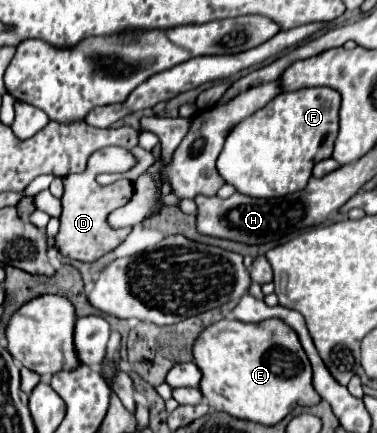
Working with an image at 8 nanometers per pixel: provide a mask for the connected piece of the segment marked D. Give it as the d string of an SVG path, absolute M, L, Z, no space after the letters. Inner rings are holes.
M90 172L84 174L72 174L64 178L64 194L62 194L62 214L60 214L60 230L56 234L56 248L62 256L82 260L82 262L94 262L100 256L108 254L116 246L120 246L126 236L132 232L130 228L110 228L108 226L108 214L124 204L130 202L134 194L134 184L130 180L118 180L110 186L100 186Z

